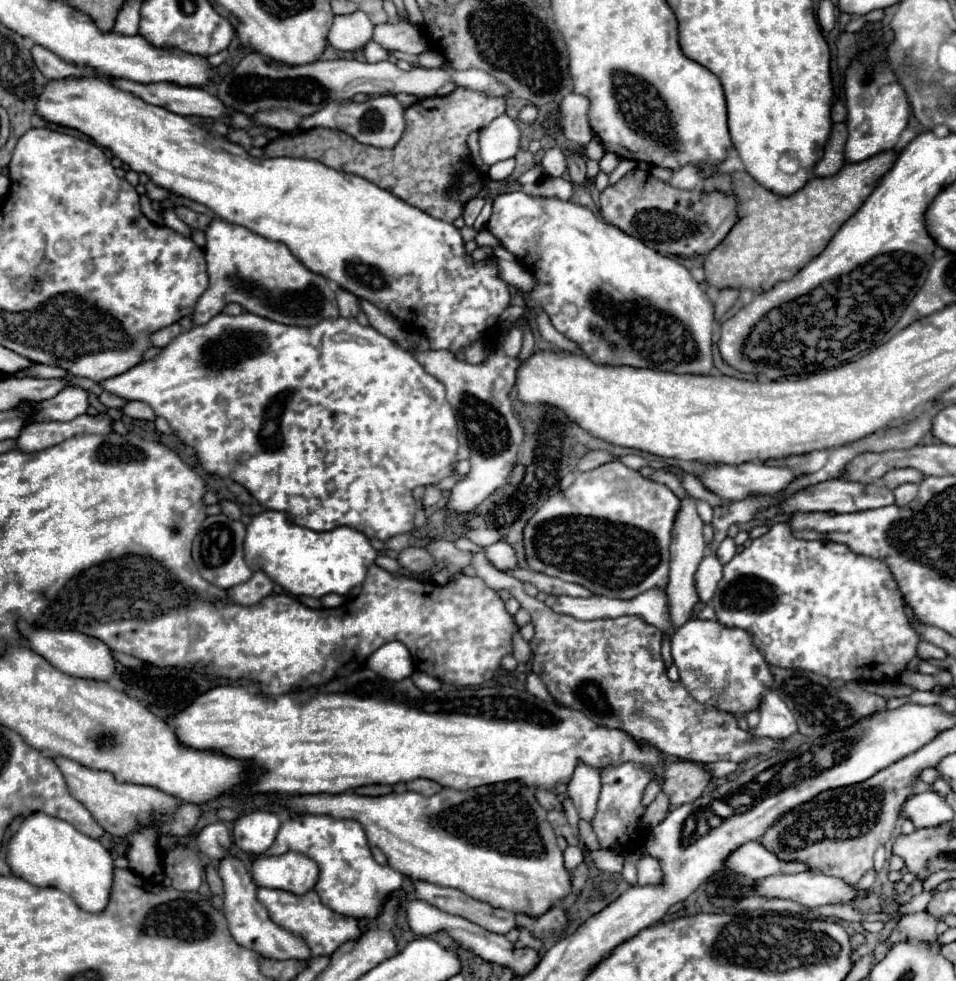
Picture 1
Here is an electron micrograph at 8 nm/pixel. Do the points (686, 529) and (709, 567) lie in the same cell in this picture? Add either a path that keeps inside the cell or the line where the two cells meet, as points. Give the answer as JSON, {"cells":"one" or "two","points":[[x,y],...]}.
{"cells":"two","points":[[700,601],[698,591],[696,590],[695,575],[698,571],[698,566],[700,565],[700,562],[707,556],[707,553],[709,551]]}

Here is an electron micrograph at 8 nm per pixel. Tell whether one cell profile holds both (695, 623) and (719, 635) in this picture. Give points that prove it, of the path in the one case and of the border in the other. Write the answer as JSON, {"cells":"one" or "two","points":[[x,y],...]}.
{"cells":"one","points":[[705,633]]}

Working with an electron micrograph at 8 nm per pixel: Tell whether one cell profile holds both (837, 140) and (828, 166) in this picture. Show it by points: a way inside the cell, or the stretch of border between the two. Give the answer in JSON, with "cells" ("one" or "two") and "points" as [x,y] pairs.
{"cells":"one","points":[[829,153]]}

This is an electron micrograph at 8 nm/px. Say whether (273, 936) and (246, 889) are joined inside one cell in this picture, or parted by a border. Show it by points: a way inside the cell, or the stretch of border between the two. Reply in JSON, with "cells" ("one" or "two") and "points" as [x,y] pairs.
{"cells":"one","points":[[262,933]]}

